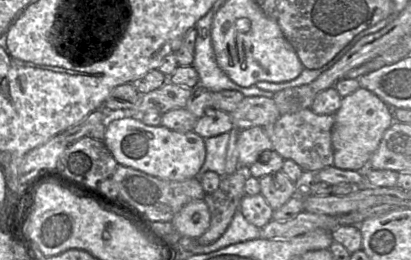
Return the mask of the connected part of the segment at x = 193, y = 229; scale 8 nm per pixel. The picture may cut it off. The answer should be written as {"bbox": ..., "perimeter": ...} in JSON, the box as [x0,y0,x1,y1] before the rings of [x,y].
{"bbox":[171,199,211,239],"perimeter":[[[204,199],[193,200],[186,204],[173,218],[171,223],[176,231],[184,236],[197,239],[208,230],[211,215]]]}

